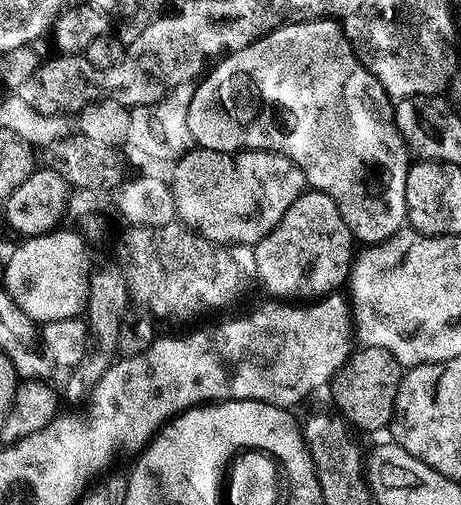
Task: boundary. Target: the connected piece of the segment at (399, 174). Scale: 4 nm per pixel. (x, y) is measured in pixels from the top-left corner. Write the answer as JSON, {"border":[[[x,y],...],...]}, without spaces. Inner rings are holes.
{"border":[[[338,20],[299,22],[296,25],[282,26],[255,42],[249,43],[243,50],[226,54],[215,66],[217,66],[215,70],[212,71],[211,69],[194,86],[195,94],[189,104],[189,131],[192,132],[192,139],[198,148],[212,149],[222,153],[262,151],[265,153],[279,153],[283,157],[289,158],[293,163],[297,163],[297,167],[301,167],[301,171],[311,189],[320,189],[322,193],[335,200],[345,223],[349,227],[352,238],[359,243],[364,241],[362,243],[364,246],[381,245],[384,241],[388,241],[398,229],[404,228],[407,220],[405,179],[409,168],[409,160],[407,161],[409,150],[395,122],[393,98],[381,87],[381,83],[377,83],[377,79],[364,67],[361,59],[357,59],[357,55],[351,46],[351,40],[347,38],[347,34],[344,33],[342,24]]]}

